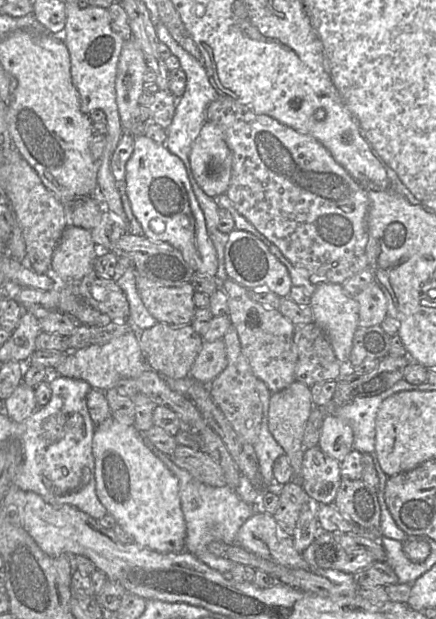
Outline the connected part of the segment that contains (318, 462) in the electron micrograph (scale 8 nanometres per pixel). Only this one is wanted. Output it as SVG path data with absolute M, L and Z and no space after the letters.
M319 446L304 451L300 483L319 504L332 504L340 487L340 462L326 455Z

